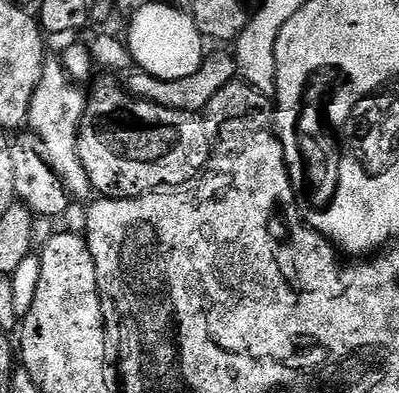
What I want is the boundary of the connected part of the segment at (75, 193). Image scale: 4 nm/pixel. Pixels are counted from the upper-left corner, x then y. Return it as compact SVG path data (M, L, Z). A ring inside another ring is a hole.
M55 57L48 58L35 87L35 93L31 95L27 122L28 128L41 140L43 147L47 147L49 166L53 168L55 175L59 175L70 198L73 199L90 196L91 193L87 171L83 171L77 150L77 128L81 125L87 97L77 89L80 88L70 81L60 60Z

